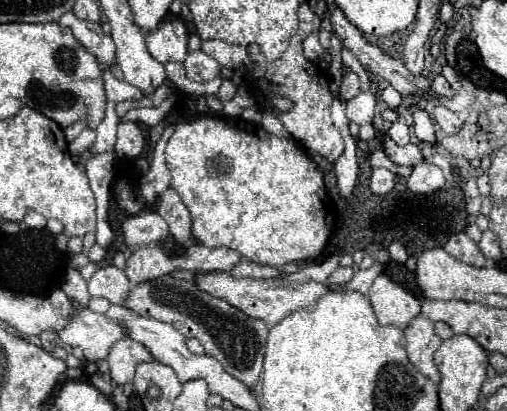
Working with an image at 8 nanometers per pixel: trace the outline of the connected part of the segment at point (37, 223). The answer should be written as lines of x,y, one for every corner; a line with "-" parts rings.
27,211
27,215
23,217
23,225
29,229
43,229
45,227
45,217
39,215
37,211

